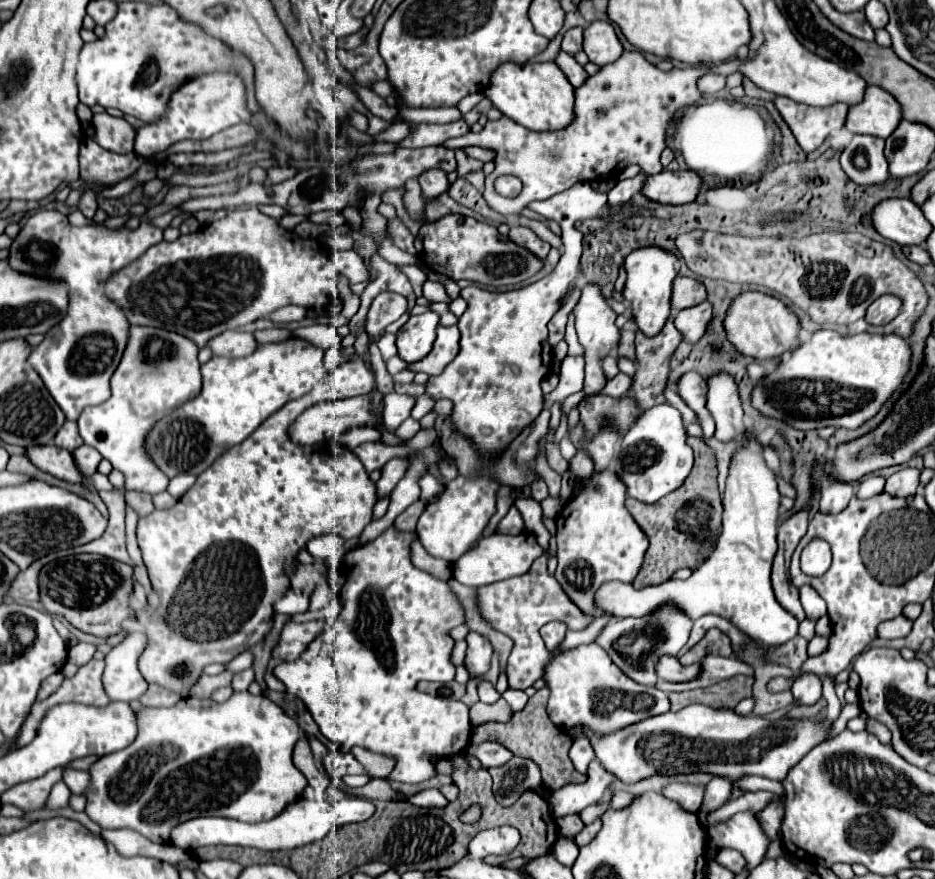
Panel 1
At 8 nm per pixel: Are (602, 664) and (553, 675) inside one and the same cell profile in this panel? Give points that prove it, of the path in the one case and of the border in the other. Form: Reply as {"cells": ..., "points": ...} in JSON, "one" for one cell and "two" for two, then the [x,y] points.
{"cells":"one","points":[[578,670]]}

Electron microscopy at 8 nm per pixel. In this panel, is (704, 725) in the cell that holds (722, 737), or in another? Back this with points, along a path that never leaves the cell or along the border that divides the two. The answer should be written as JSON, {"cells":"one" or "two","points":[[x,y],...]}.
{"cells":"one","points":[[719,735]]}

